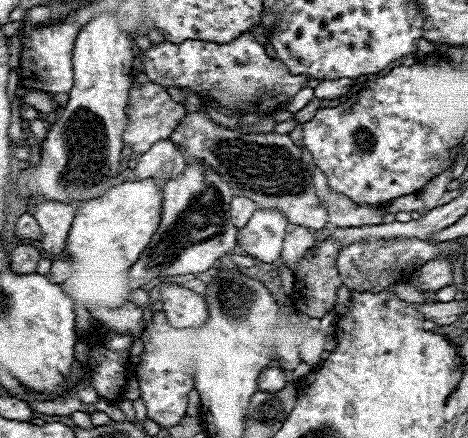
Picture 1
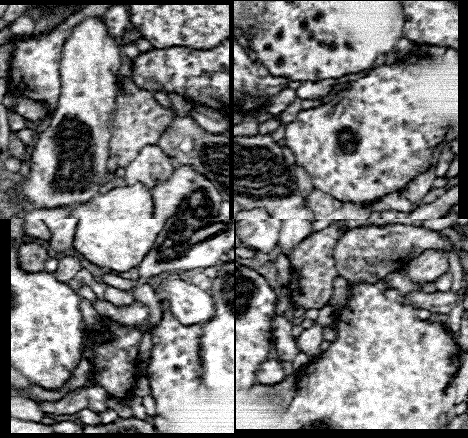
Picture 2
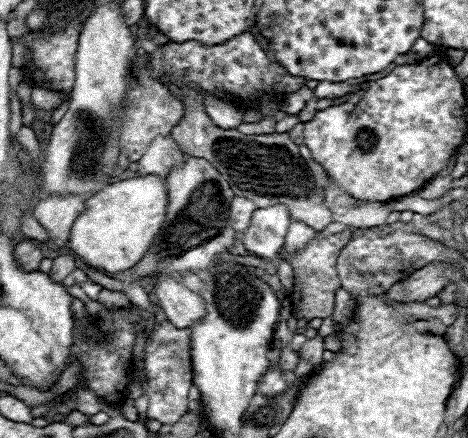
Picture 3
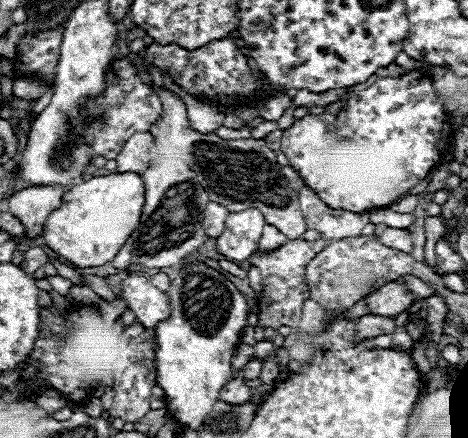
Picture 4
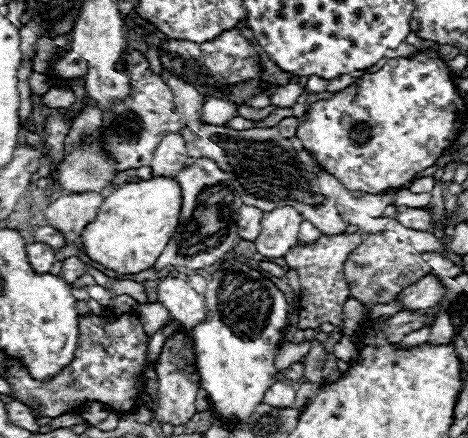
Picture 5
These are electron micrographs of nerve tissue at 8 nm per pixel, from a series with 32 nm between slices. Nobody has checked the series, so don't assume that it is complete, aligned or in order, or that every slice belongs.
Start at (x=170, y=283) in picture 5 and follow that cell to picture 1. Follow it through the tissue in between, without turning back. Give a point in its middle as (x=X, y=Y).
(x=185, y=310)

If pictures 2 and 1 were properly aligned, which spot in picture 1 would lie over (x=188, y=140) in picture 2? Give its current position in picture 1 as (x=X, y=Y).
(x=200, y=134)

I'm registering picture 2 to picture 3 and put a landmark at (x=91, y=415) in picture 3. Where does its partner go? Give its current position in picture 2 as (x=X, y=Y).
(x=100, y=413)

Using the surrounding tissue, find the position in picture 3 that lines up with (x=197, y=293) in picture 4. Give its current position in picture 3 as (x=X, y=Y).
(x=228, y=290)

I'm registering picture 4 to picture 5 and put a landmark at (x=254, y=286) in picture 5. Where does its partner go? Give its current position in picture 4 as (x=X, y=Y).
(x=216, y=284)

